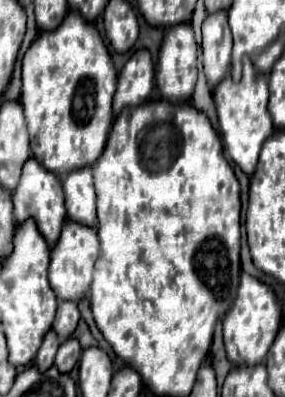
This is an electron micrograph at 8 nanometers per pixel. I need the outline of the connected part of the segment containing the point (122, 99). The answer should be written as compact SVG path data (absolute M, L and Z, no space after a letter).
M138 49L130 61L124 65L118 77L118 89L114 95L114 115L122 111L122 107L136 107L144 103L154 87L154 63L146 49Z

